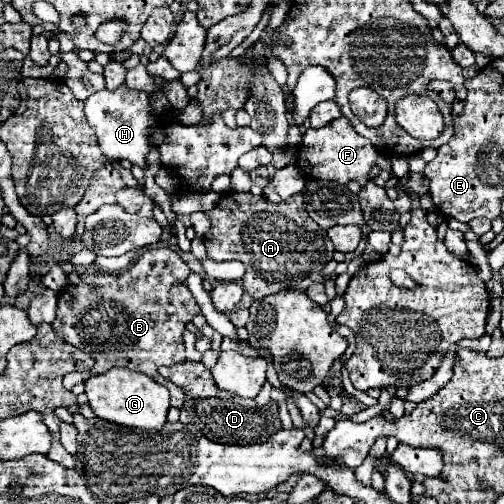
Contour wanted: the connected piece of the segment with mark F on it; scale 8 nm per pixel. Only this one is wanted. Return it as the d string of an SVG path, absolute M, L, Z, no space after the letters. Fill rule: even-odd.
M338 117L330 125L322 129L310 127L302 135L296 163L304 171L304 175L310 179L328 179L328 181L338 181L344 185L348 181L358 181L360 185L366 185L370 181L370 169L376 165L378 157L380 157L378 149L374 149L374 145L370 145L366 137L358 135L346 117Z

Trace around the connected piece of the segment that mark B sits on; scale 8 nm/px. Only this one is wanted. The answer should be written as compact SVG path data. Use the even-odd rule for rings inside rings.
M166 247L144 251L132 269L120 273L100 273L90 267L82 275L80 285L70 285L60 291L58 315L52 329L66 343L86 353L94 353L96 365L92 375L106 373L112 367L126 367L144 373L168 387L172 407L182 407L182 389L164 379L158 373L158 367L186 359L182 335L186 323L200 313L196 299L186 287L188 273L190 269L178 253ZM90 285L98 285L100 289L92 291Z

